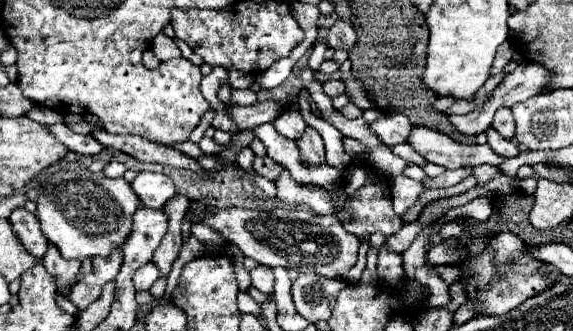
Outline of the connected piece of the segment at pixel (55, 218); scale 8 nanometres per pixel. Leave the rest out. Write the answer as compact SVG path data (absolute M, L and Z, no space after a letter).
M75 166L61 168L45 178L35 216L43 236L59 248L65 260L85 260L95 256L109 258L115 248L121 248L131 234L137 208L141 208L141 200L125 178L107 178L103 172Z

